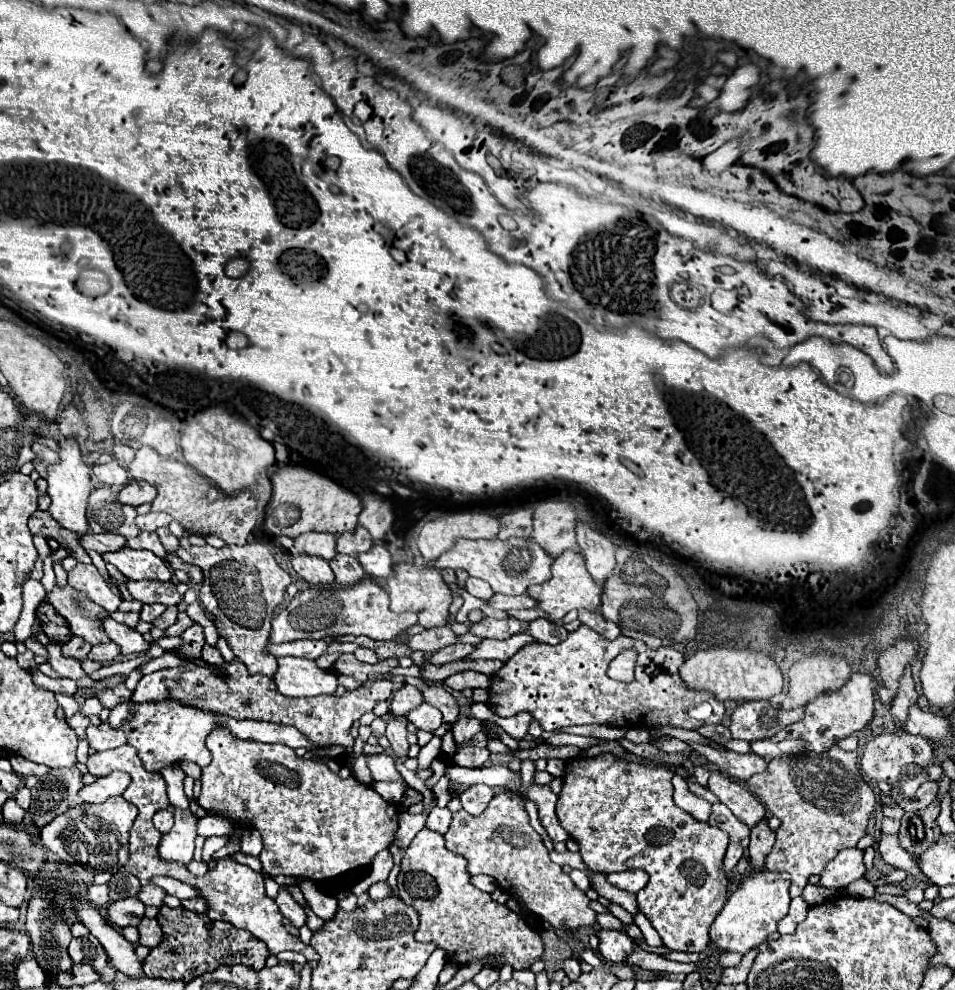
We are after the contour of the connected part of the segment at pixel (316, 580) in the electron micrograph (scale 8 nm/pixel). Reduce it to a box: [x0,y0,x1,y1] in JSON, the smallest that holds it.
[292,555,334,587]

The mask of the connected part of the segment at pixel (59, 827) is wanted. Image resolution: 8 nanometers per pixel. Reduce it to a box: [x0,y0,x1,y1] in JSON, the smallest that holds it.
[40,797,137,873]

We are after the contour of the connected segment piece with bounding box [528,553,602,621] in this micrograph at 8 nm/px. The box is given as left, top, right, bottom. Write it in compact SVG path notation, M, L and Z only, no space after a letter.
M562 553L552 563L552 577L540 585L530 585L528 595L536 601L536 609L544 611L548 615L548 619L562 621L562 617L572 609L596 611L596 607L600 605L602 587L592 581L590 573L586 571L584 557L580 553Z

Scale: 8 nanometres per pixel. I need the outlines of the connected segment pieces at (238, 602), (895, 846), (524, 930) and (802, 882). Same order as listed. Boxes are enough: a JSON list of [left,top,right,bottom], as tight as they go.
[[176,543,290,677],[878,835,930,883],[398,829,544,971],[746,745,876,897]]

